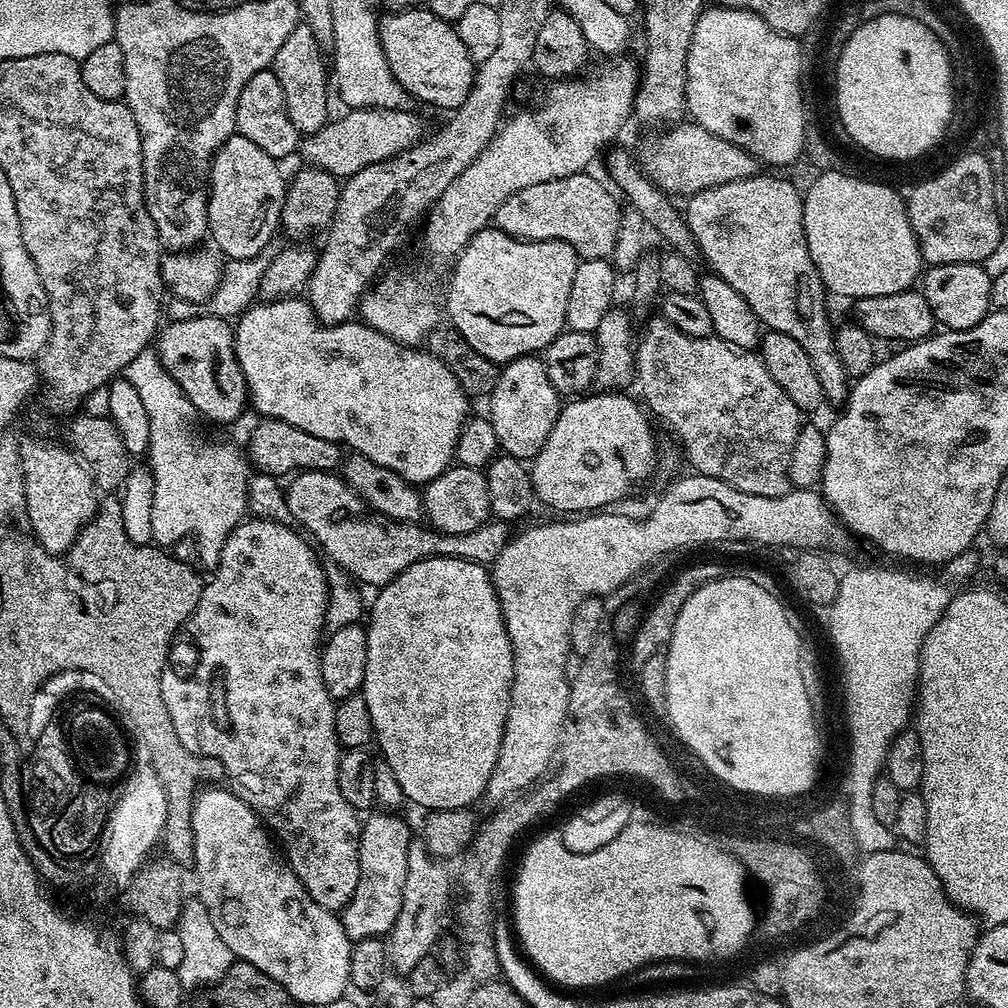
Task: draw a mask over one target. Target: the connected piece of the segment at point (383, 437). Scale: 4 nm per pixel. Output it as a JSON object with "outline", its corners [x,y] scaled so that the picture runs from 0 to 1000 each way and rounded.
{"outline":[[[302,296],[251,301],[250,305],[233,318],[232,328],[234,353],[240,371],[243,373],[245,396],[250,405],[252,403],[258,408],[259,414],[288,419],[288,423],[292,423],[304,431],[312,431],[312,435],[323,435],[338,442],[346,440],[350,449],[363,453],[367,458],[382,463],[383,466],[389,466],[412,482],[426,480],[449,459],[454,442],[454,431],[458,427],[460,418],[466,413],[466,408],[464,409],[466,397],[461,393],[458,383],[454,383],[454,375],[450,375],[450,371],[446,371],[446,367],[440,362],[440,358],[437,356],[436,352],[429,350],[428,353],[425,349],[417,349],[421,347],[416,344],[397,341],[394,337],[383,335],[383,331],[371,327],[360,319],[319,321],[305,297]]]}

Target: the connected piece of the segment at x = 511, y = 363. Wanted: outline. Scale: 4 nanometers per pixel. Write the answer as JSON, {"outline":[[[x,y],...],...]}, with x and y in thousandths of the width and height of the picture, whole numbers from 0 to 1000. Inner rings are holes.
{"outline":[[[529,351],[505,357],[496,365],[496,374],[482,401],[482,415],[490,423],[490,431],[496,439],[495,447],[501,452],[527,458],[538,442],[542,442],[546,427],[550,427],[550,419],[558,404],[558,393],[546,379],[539,356]]]}

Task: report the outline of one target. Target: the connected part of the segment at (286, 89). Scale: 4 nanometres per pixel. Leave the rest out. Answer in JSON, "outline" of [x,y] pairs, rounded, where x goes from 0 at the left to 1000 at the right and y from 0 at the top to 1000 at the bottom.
{"outline":[[[296,26],[280,42],[280,50],[276,50],[274,57],[270,59],[269,70],[273,71],[276,81],[280,85],[280,97],[284,97],[284,113],[288,121],[302,135],[312,135],[321,128],[326,122],[325,115],[325,91],[327,95],[327,71],[323,66],[323,60],[319,55],[312,34],[303,26]]]}

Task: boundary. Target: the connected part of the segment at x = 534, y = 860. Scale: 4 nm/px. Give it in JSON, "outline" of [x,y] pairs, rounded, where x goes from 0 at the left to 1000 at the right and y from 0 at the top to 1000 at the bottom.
{"outline":[[[624,815],[621,820],[616,823],[612,830],[606,831],[605,835],[601,836],[601,839],[597,839],[596,842],[590,843],[589,846],[585,847],[569,847],[559,838],[557,830],[550,827],[550,829],[536,829],[528,838],[524,841],[524,846],[520,849],[520,854],[516,857],[516,866],[512,869],[512,882],[508,885],[508,905],[512,908],[510,910],[510,925],[514,930],[515,939],[518,941],[519,947],[523,949],[525,953],[549,977],[558,978],[556,976],[561,976],[561,981],[569,982],[565,980],[587,980],[590,976],[603,976],[606,972],[611,972],[614,968],[619,968],[622,966],[627,966],[631,964],[632,961],[639,959],[639,957],[644,957],[648,954],[656,952],[676,952],[680,954],[688,954],[687,952],[718,952],[721,948],[726,948],[729,944],[734,944],[738,940],[738,936],[746,929],[746,920],[750,921],[752,917],[752,909],[746,906],[746,897],[742,894],[742,881],[738,878],[738,869],[740,871],[740,862],[733,856],[725,847],[718,845],[716,842],[712,841],[709,836],[703,835],[701,832],[695,831],[693,829],[687,829],[685,826],[677,826],[667,819],[660,818],[641,818],[638,815]]]}

